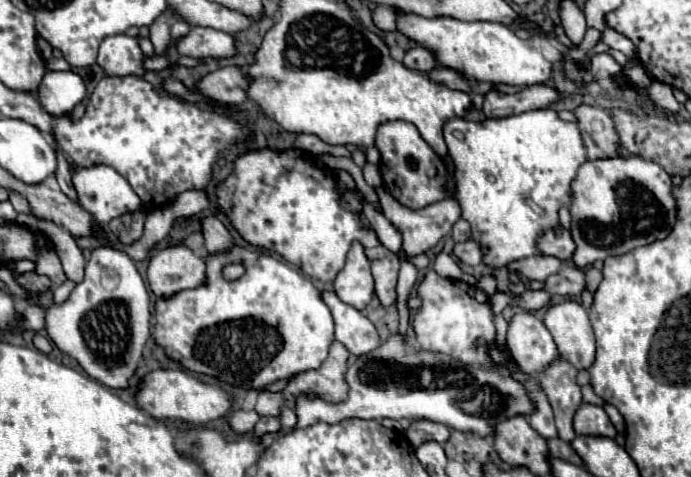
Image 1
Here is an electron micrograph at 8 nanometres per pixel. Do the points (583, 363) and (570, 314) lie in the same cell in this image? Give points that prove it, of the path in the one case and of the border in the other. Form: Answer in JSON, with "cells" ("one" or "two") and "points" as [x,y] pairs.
{"cells":"one","points":[[580,320]]}

